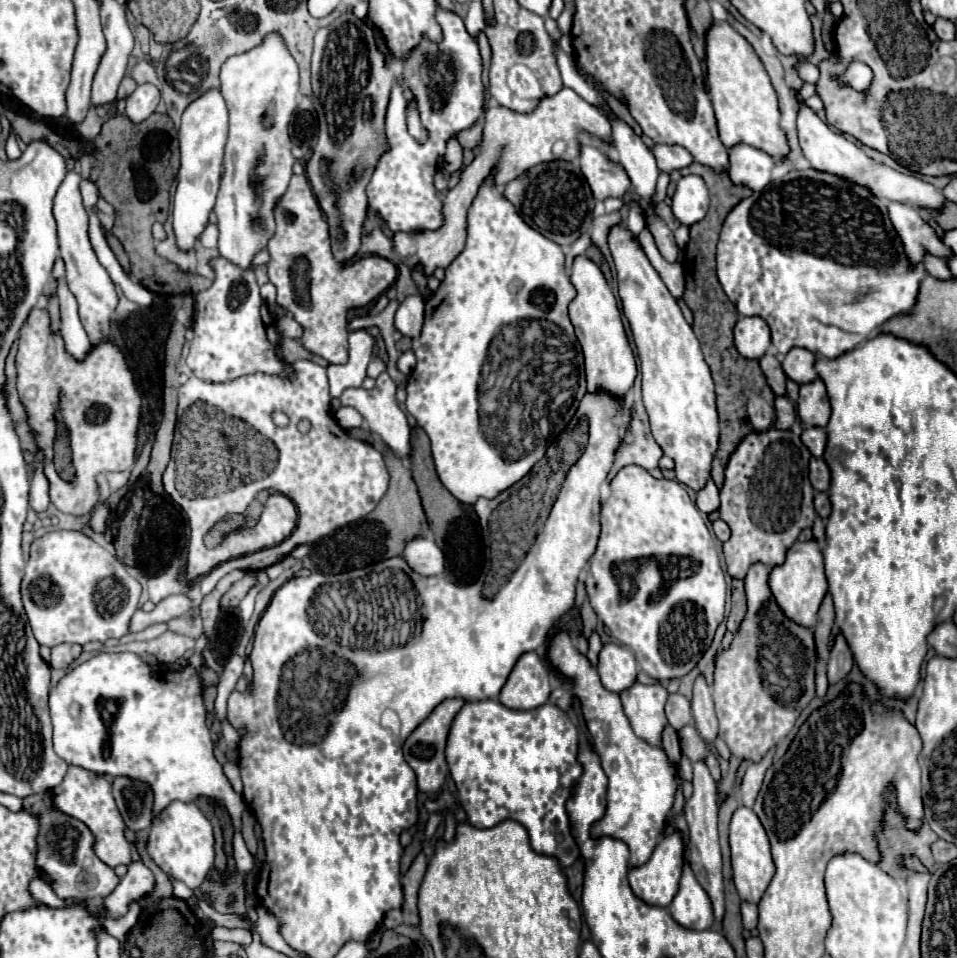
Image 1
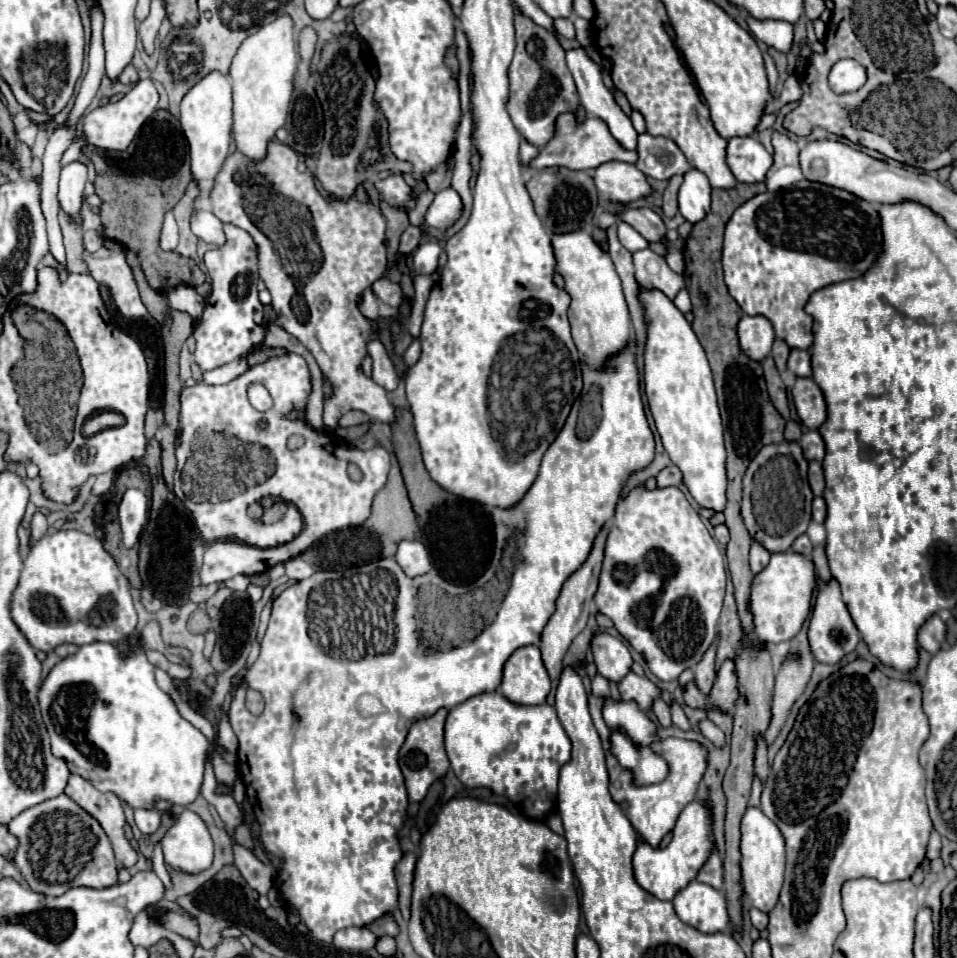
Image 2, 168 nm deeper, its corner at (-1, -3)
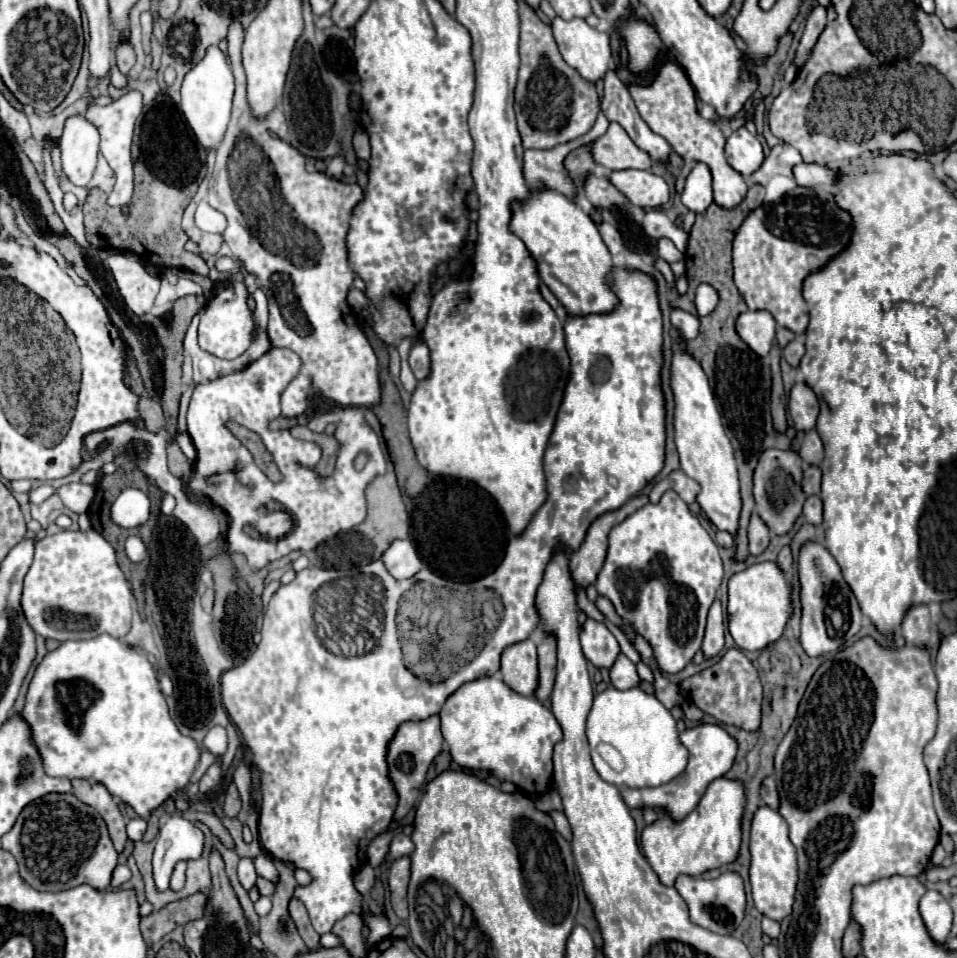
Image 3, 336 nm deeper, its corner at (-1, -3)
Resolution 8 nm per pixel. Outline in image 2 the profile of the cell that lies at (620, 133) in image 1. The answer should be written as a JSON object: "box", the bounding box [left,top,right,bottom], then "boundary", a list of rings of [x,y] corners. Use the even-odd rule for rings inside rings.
{"box":[566,46,638,150],"boundary":[[[582,46],[568,50],[568,52],[566,52],[566,62],[568,62],[570,74],[574,76],[574,82],[576,82],[576,86],[578,86],[578,94],[580,94],[580,102],[582,102],[582,106],[586,108],[586,112],[592,114],[592,116],[602,118],[602,120],[608,124],[612,136],[614,136],[624,148],[630,148],[630,150],[636,148],[636,138],[638,138],[638,134],[636,134],[636,130],[634,130],[630,118],[628,118],[628,116],[620,110],[620,106],[616,104],[612,92],[606,88],[606,84],[604,84],[604,80],[602,80],[602,66],[596,64],[596,62],[588,56],[588,52],[586,52]]]}

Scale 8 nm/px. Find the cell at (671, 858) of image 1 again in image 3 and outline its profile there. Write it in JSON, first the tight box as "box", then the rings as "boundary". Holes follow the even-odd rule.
{"box":[640,778,744,886],"boundary":[[[728,778],[714,780],[698,806],[682,820],[672,822],[668,816],[644,828],[640,836],[642,852],[656,872],[660,884],[674,886],[676,876],[700,876],[706,870],[722,868],[738,856],[740,848],[740,818],[744,810],[744,790],[742,784]]]}

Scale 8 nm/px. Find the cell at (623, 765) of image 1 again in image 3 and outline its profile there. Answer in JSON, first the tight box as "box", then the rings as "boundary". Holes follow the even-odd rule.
{"box":[620,724,736,822],"boundary":[[[698,724],[696,728],[684,730],[680,734],[680,742],[682,746],[686,746],[690,758],[688,758],[688,766],[678,776],[678,782],[668,782],[656,788],[642,788],[642,790],[620,788],[620,796],[628,808],[658,808],[674,822],[680,822],[686,814],[690,814],[696,808],[706,786],[730,770],[732,760],[736,756],[736,740],[730,738],[724,732],[724,728],[716,724]]]}

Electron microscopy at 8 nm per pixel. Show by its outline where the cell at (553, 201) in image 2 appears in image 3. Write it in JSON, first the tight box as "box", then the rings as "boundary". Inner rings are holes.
{"box":[564,146,596,186],"boundary":[[[580,146],[576,150],[572,150],[566,158],[564,158],[564,168],[568,172],[568,176],[574,180],[576,186],[582,186],[586,176],[590,176],[596,168],[592,156],[590,156],[590,148],[588,146]]]}

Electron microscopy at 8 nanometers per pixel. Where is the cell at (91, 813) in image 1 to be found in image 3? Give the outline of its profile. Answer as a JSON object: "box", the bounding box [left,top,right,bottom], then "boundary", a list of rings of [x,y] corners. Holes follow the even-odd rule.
{"box":[72,780,128,852],"boundary":[[[72,780],[72,788],[74,788],[74,796],[80,802],[96,808],[96,812],[104,818],[116,852],[122,852],[124,844],[128,840],[126,822],[124,822],[124,818],[120,814],[118,804],[110,796],[110,792],[102,784],[98,784],[94,780]]]}

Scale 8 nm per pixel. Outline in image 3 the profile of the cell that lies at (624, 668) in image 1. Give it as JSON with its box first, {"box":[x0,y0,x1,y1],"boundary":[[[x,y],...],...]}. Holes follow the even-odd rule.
{"box":[580,620,620,668],"boundary":[[[586,620],[580,632],[582,652],[596,668],[612,668],[620,656],[620,644],[614,634],[596,620]]]}

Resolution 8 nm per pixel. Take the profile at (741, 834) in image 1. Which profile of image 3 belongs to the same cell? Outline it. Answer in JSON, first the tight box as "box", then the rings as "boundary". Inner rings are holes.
{"box":[750,806,796,922],"boundary":[[[760,806],[752,818],[750,856],[750,886],[754,906],[760,914],[780,922],[784,916],[788,916],[792,896],[796,892],[796,850],[788,838],[788,824],[768,806]]]}

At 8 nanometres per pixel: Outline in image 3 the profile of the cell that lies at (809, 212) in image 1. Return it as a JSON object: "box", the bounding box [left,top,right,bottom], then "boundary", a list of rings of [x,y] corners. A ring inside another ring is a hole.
{"box":[732,188,852,336],"boundary":[[[804,188],[798,196],[788,196],[782,202],[762,204],[756,210],[748,212],[736,236],[732,240],[732,266],[734,266],[734,284],[744,298],[750,310],[768,310],[776,324],[782,328],[792,330],[796,336],[806,332],[808,326],[808,308],[802,298],[802,284],[812,274],[824,268],[834,256],[850,246],[852,240],[852,216],[850,212],[842,210],[836,200],[834,188]]]}

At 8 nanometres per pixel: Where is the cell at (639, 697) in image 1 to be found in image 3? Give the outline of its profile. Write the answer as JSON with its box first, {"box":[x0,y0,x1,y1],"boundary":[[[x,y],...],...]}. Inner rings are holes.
{"box":[610,654,642,690],"boundary":[[[620,654],[618,660],[614,662],[614,666],[610,668],[610,678],[612,678],[612,686],[618,690],[638,688],[642,682],[636,672],[636,666],[624,654]]]}

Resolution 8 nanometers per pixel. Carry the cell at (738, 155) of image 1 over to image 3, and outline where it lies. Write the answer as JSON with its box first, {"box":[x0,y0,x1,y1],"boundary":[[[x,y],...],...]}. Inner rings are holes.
{"box":[726,128,764,178],"boundary":[[[738,128],[726,140],[726,160],[744,178],[752,176],[764,162],[762,144],[746,128]]]}

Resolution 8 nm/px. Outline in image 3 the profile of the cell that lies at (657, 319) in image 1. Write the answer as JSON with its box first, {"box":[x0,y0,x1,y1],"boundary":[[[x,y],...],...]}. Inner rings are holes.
{"box":[670,336,740,536],"boundary":[[[682,336],[680,342],[672,344],[670,388],[674,396],[674,442],[680,456],[680,468],[700,484],[696,502],[710,518],[710,522],[718,530],[726,530],[734,536],[740,516],[740,486],[732,444],[722,428],[722,418],[718,414],[714,394],[708,386],[706,372],[688,352],[686,340]]]}

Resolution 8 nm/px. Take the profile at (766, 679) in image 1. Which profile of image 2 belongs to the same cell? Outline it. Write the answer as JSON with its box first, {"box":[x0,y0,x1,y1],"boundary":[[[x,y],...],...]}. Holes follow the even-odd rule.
{"box":[750,542,770,574],"boundary":[[[752,542],[752,548],[750,548],[750,568],[754,574],[758,574],[770,560],[770,552],[760,544],[760,542]]]}

